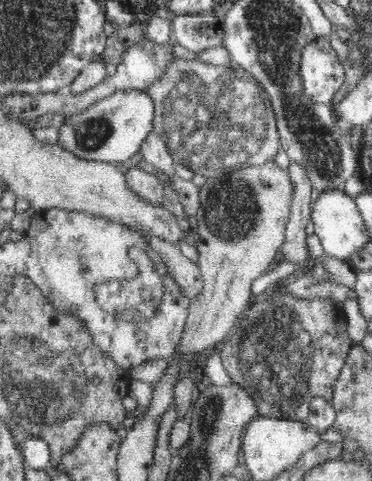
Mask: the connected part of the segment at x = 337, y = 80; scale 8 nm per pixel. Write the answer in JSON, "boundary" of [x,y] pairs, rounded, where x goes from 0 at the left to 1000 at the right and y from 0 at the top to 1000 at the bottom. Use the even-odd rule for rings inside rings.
{"boundary":[[[849,83],[828,87],[801,116],[806,189],[844,214],[884,220],[925,175],[925,137],[903,119],[892,94],[855,96]]]}

